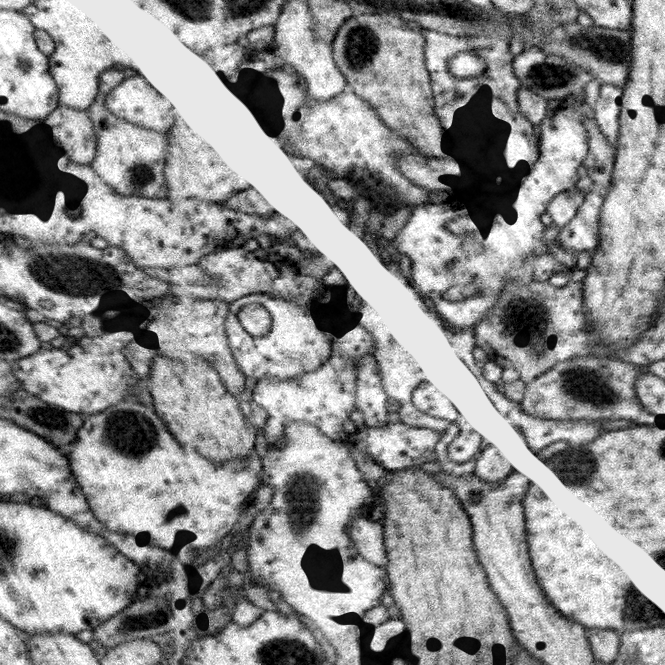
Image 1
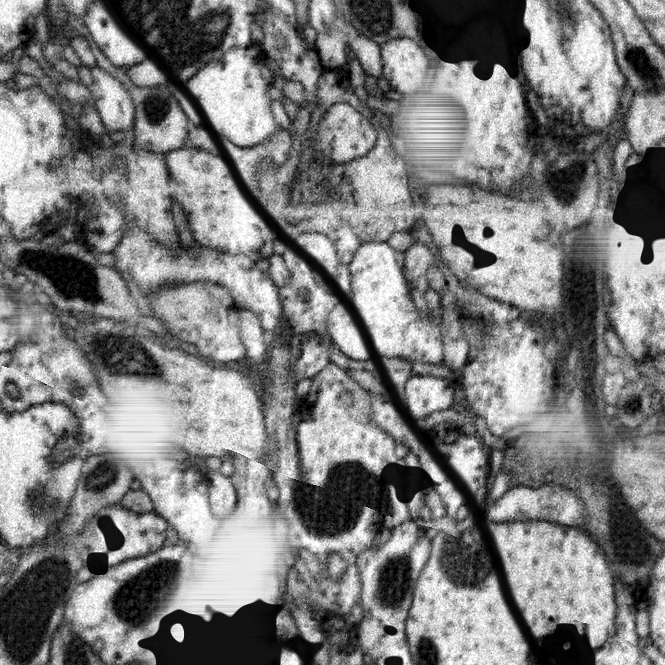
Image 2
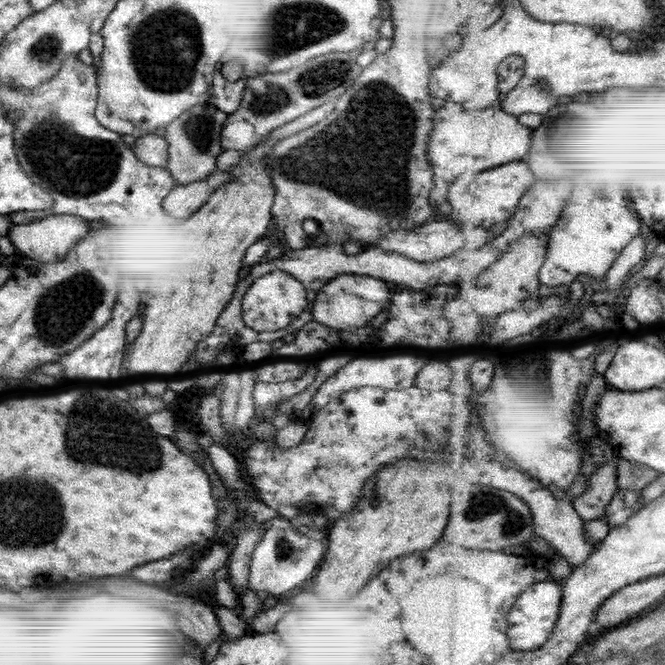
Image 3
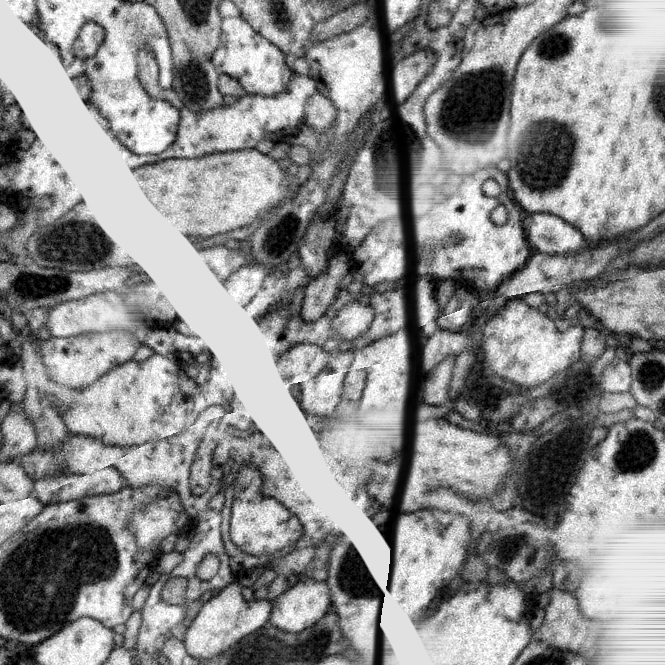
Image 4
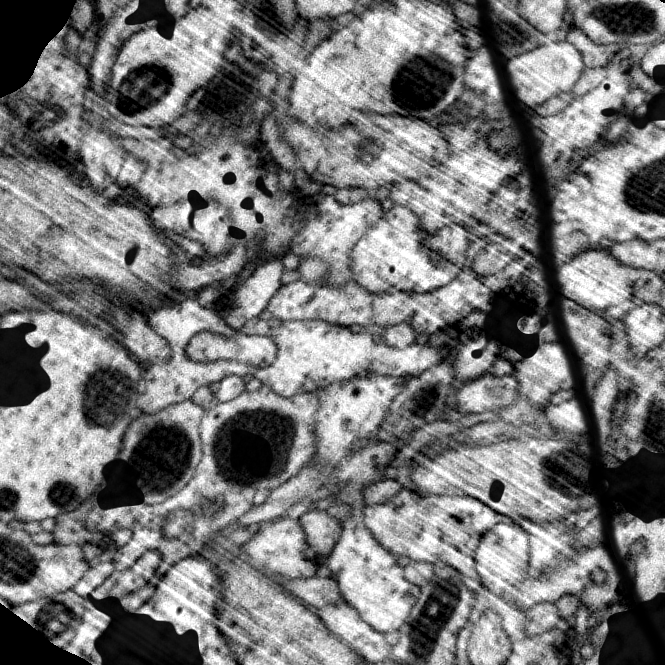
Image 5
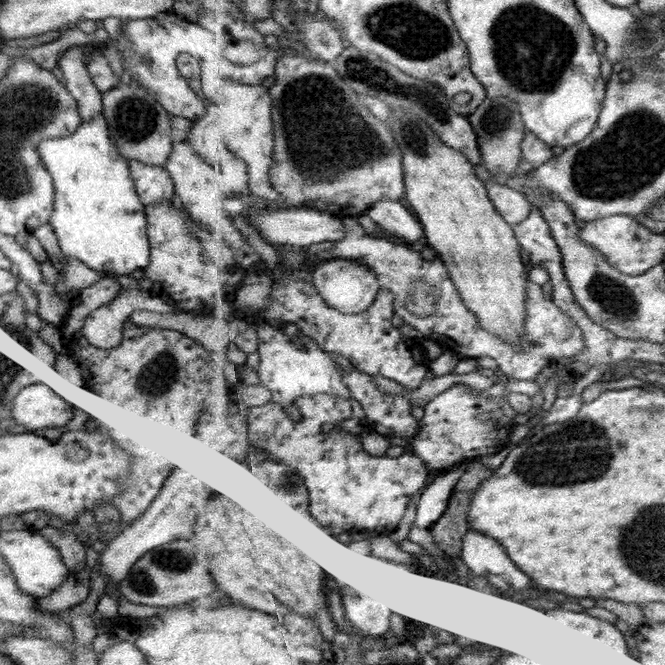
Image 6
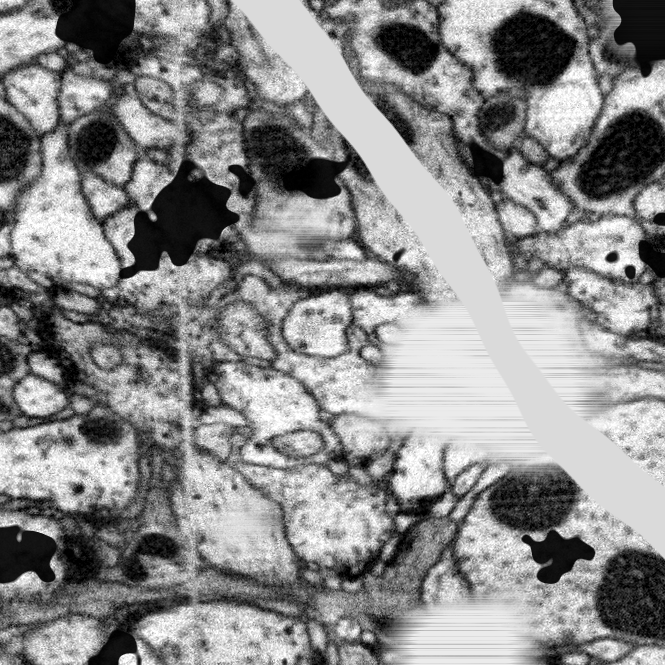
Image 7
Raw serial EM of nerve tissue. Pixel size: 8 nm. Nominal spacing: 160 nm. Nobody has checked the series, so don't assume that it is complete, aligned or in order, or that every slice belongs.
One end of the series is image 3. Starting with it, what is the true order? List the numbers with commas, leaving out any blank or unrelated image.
3, 6, 7, 2, 4, 5, 1

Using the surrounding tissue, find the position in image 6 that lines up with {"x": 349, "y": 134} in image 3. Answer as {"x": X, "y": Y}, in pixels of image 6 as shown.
{"x": 340, "y": 127}

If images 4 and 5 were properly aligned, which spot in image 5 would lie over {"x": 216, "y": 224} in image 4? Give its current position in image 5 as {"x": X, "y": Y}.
{"x": 465, "y": 435}

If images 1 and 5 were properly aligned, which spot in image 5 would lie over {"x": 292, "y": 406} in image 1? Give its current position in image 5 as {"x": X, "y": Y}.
{"x": 343, "y": 238}

